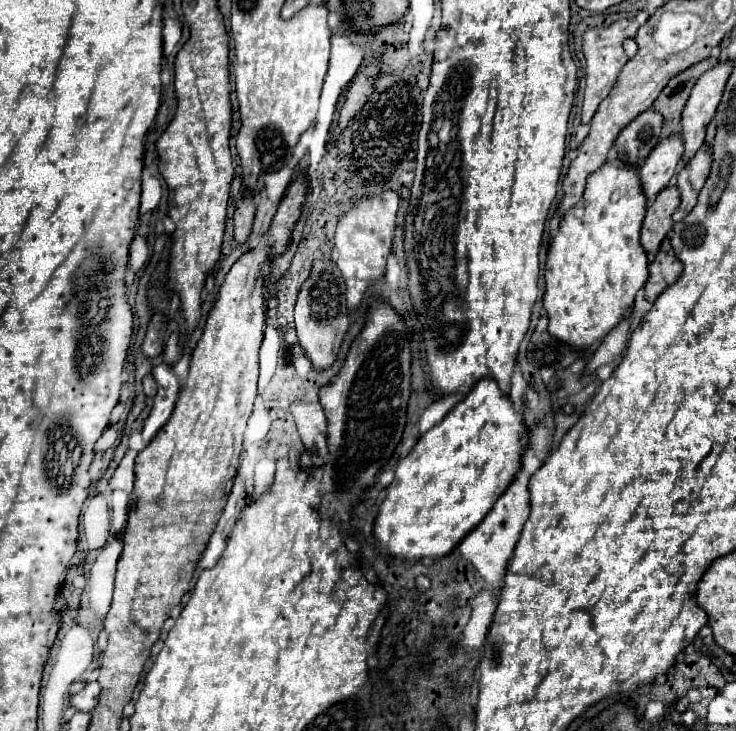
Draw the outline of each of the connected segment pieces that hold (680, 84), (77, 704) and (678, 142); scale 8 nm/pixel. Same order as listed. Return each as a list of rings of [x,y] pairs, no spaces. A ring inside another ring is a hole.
[[[710,56],[702,62],[696,62],[692,66],[688,66],[686,70],[678,72],[666,86],[664,90],[660,92],[660,96],[656,98],[654,102],[654,110],[660,112],[664,116],[664,124],[662,124],[662,136],[672,136],[672,134],[678,134],[680,130],[680,114],[682,114],[682,108],[690,96],[690,90],[692,86],[696,84],[696,80],[706,72],[710,70],[712,66],[718,64],[718,58]]]
[[[90,682],[70,698],[70,706],[80,712],[92,712],[98,702],[98,694],[100,694],[100,686],[96,682]]]
[[[662,138],[658,146],[648,154],[644,166],[638,170],[642,192],[646,200],[654,200],[660,190],[666,188],[668,180],[674,176],[676,166],[682,158],[682,138]]]

